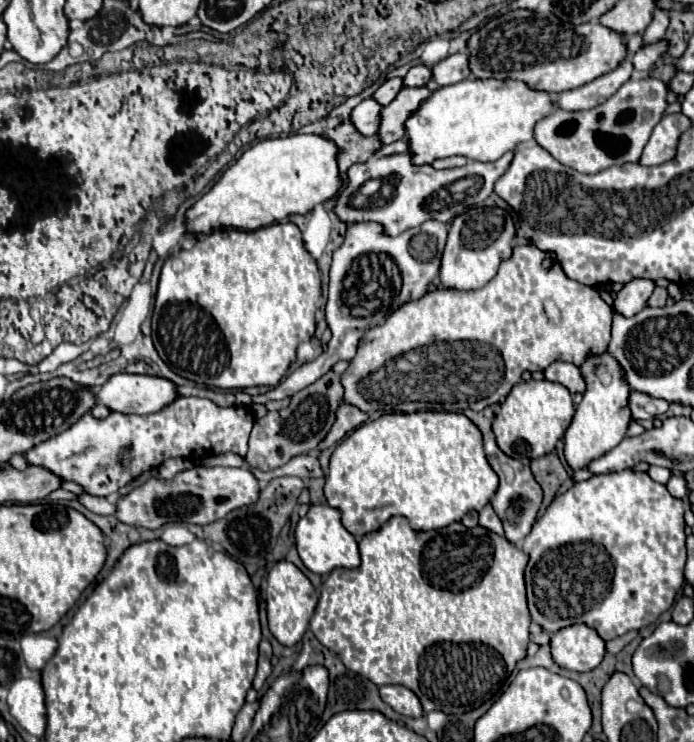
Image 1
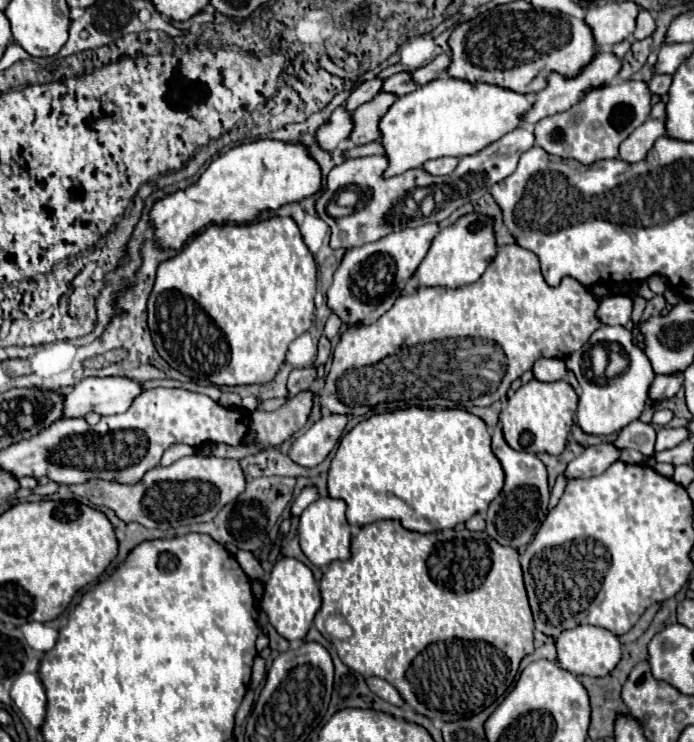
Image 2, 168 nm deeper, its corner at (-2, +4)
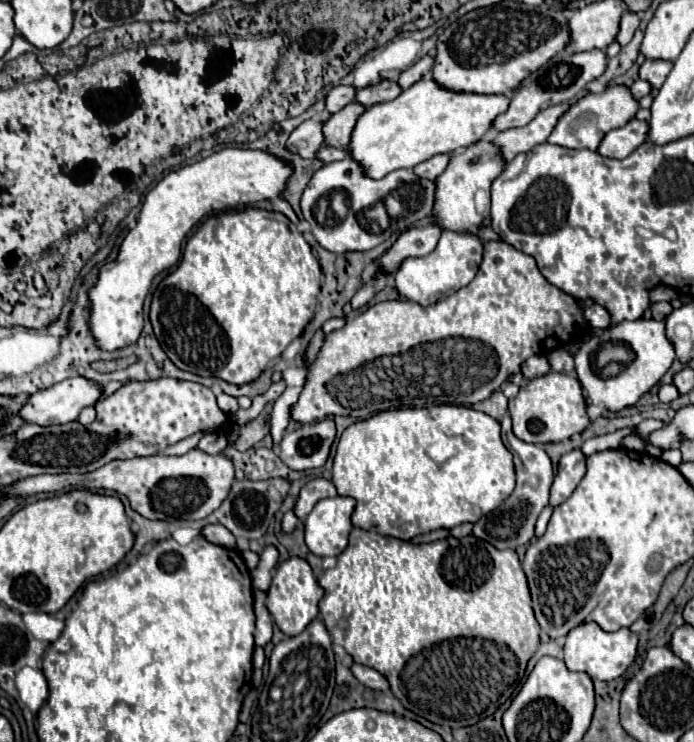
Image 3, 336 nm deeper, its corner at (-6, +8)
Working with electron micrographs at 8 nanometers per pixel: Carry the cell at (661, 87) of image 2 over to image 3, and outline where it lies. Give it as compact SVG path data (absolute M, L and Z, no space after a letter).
M636 80L636 82L632 82L632 86L630 86L632 98L636 98L636 100L640 100L640 98L646 96L646 94L650 94L650 90L652 90L652 86L650 86L648 82L644 82L644 80Z

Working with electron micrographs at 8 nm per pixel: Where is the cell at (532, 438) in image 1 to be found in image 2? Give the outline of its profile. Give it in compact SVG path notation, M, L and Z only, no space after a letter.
M530 380L508 398L506 408L500 412L504 440L508 442L510 448L520 450L520 452L560 454L566 446L570 426L574 424L576 404L578 404L578 396L568 382Z

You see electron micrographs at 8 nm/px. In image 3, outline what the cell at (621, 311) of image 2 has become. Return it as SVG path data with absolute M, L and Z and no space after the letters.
M592 304L584 310L584 320L590 328L608 328L610 326L610 314L606 308Z

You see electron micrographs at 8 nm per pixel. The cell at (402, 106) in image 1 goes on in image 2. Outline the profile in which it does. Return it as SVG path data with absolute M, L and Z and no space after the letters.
M380 92L374 100L362 104L358 110L352 112L354 130L350 140L354 144L368 144L372 140L380 138L380 116L388 112L388 108L398 100L398 96L392 96L390 92Z

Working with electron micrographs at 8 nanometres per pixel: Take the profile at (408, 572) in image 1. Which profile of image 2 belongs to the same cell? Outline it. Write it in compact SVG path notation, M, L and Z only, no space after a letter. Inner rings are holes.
M380 520L374 524L364 526L352 540L352 556L348 560L336 560L332 562L322 580L320 580L320 592L322 592L322 608L318 610L314 618L314 626L320 630L322 636L326 636L338 650L340 660L350 666L352 670L360 672L364 678L368 676L378 676L388 680L406 700L410 708L414 708L418 714L424 714L428 718L444 718L448 722L460 720L460 718L470 718L478 712L482 712L486 706L502 698L514 684L520 660L534 650L532 646L532 632L534 632L534 620L532 612L528 606L528 598L524 592L524 580L522 580L522 568L518 560L518 550L508 548L502 544L496 544L492 536L486 532L472 532L472 530L440 530L440 532L412 532L406 530L398 520ZM330 614L340 614L346 618L346 622L352 626L354 634L348 640L338 640L326 634L324 622Z

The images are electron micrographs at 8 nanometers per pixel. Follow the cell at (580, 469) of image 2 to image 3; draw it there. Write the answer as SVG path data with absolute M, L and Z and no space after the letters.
M572 450L560 458L558 472L554 476L552 488L550 488L550 508L560 506L578 486L586 472L586 456L580 450Z

